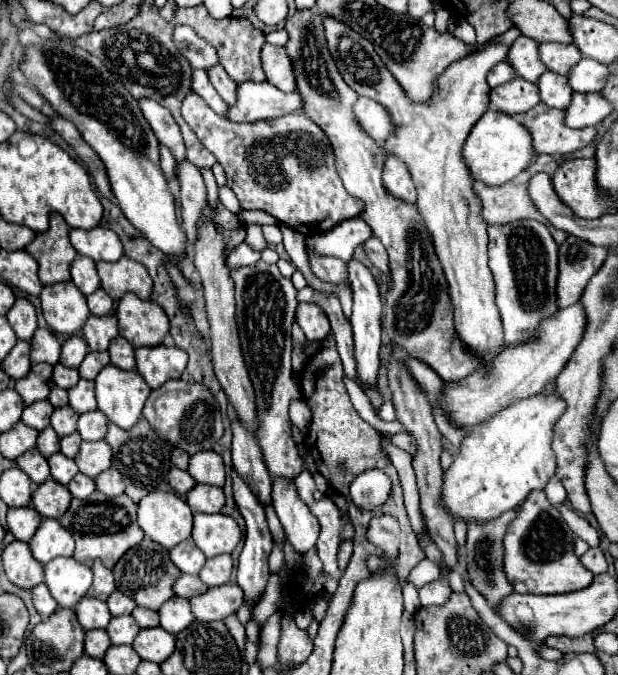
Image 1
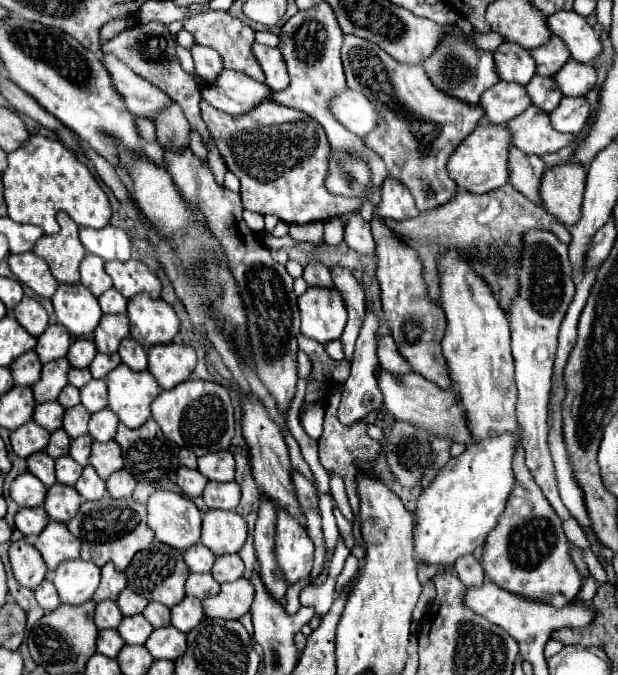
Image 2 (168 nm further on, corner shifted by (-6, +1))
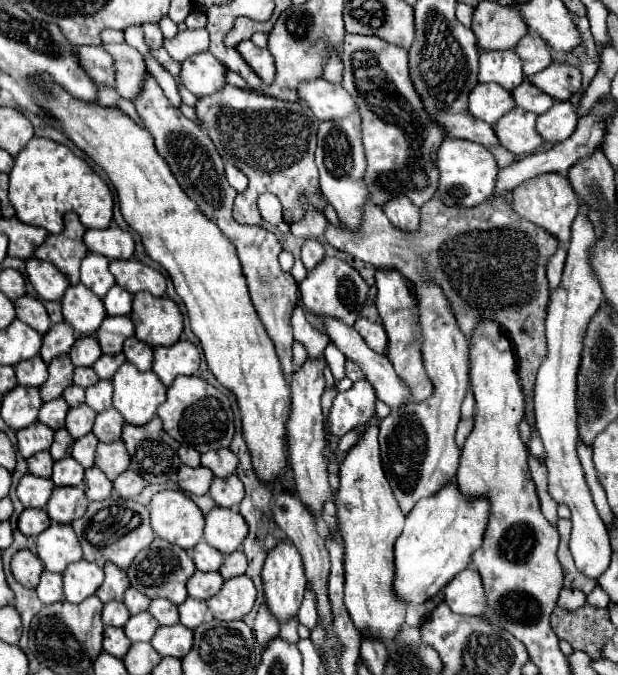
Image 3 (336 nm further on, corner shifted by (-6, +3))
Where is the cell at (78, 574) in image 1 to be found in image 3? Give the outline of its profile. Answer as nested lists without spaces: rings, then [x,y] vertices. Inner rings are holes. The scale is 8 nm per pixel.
[[[86,559],[68,565],[62,575],[64,575],[64,597],[70,603],[80,603],[86,597],[94,595],[104,581],[104,571],[96,563],[90,563]]]

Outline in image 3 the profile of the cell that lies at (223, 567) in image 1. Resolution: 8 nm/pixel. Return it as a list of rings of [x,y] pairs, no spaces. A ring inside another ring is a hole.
[[[238,549],[238,551],[234,551],[234,553],[230,553],[230,555],[224,557],[224,563],[220,567],[220,575],[224,579],[238,577],[238,575],[242,575],[246,571],[246,565],[248,565],[246,563],[246,555],[242,553],[242,549]]]

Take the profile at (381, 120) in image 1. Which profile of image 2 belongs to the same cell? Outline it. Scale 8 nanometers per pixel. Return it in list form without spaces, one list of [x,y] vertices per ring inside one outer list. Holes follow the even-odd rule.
[[[344,91],[334,99],[334,117],[354,135],[366,137],[372,129],[376,129],[380,115],[378,107],[360,91]]]

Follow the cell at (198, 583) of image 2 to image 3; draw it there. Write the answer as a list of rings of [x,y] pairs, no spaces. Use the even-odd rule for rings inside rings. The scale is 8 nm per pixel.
[[[196,571],[190,581],[188,581],[188,595],[194,599],[210,599],[214,597],[220,589],[222,589],[222,575],[220,573],[204,573],[204,571]]]

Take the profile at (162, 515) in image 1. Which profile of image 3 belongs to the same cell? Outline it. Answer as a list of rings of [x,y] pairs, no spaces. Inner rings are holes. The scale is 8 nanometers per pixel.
[[[160,491],[150,503],[152,529],[158,537],[192,549],[204,533],[204,515],[200,507],[182,491]]]

